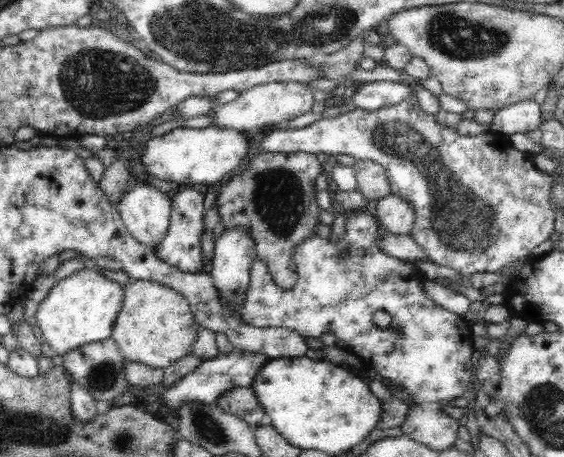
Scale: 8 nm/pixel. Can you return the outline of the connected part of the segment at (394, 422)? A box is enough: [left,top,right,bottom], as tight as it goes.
[368,381,409,430]

